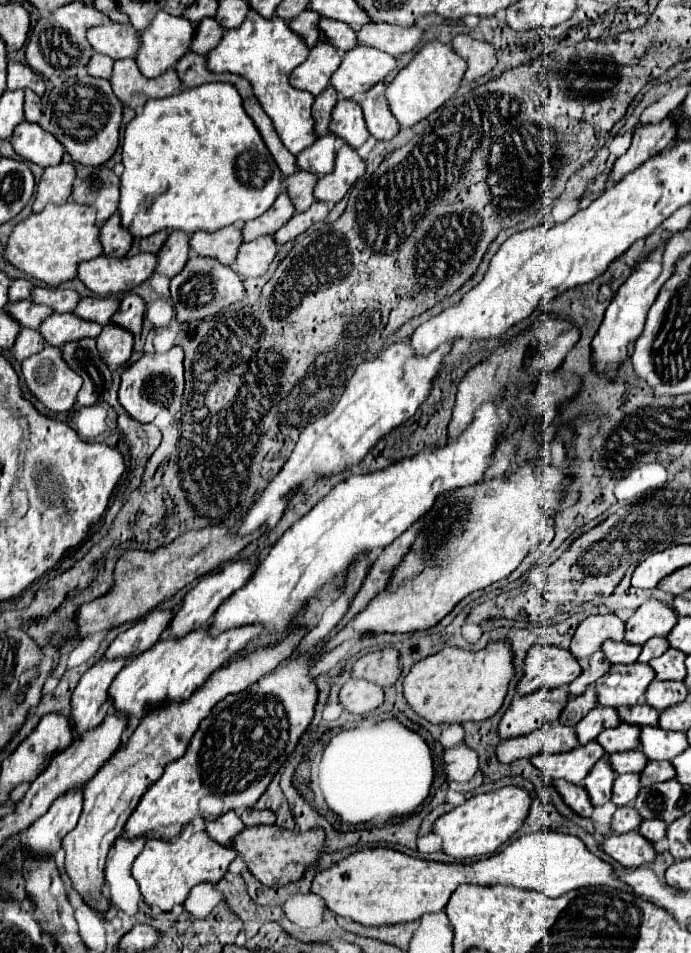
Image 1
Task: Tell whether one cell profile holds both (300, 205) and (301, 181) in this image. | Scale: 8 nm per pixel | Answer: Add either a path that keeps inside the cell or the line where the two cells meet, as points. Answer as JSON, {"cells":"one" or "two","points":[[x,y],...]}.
{"cells":"one","points":[[305,194]]}

